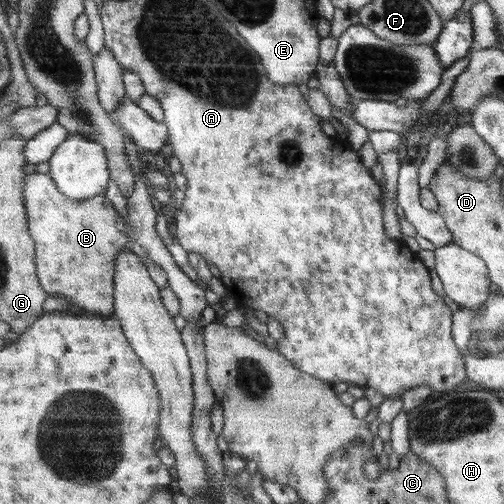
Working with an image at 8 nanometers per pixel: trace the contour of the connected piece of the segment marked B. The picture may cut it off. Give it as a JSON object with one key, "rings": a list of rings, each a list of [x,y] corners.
{"rings":[[[49,174],[26,176],[27,224],[36,242],[38,277],[43,290],[58,294],[94,315],[111,317],[116,314],[116,260],[131,238],[125,219],[113,209],[105,193],[77,200],[63,194]]]}

